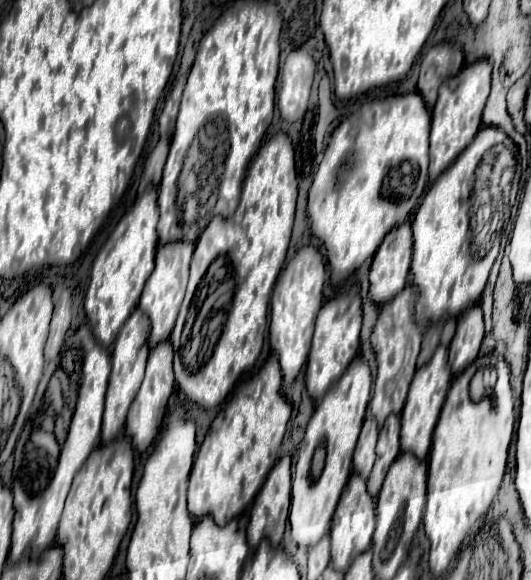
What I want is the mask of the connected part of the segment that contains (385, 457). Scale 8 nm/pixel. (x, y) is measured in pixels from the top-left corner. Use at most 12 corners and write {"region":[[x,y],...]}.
{"region":[[399,417],[387,419],[379,433],[377,461],[367,479],[369,493],[379,495],[399,449]]}

